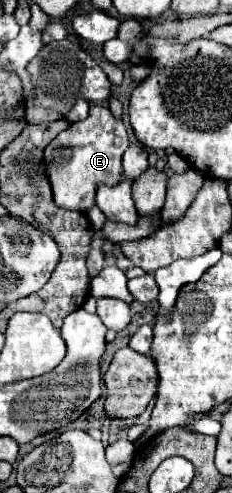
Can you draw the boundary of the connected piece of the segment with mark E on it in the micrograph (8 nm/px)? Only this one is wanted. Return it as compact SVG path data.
M91 104L89 116L83 122L71 124L43 150L43 162L59 208L87 212L95 204L99 184L117 184L123 178L121 156L127 150L127 130L121 120L115 120L107 106Z

